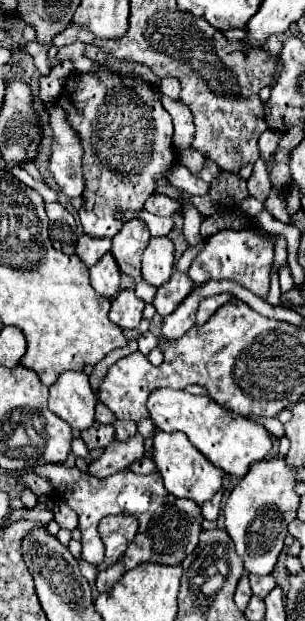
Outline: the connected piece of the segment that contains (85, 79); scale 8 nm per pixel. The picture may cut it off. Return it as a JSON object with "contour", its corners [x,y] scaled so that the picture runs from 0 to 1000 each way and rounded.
{"contour":[[[308,103],[308,110],[282,119],[236,116],[230,122],[216,122],[210,145],[184,158],[184,167],[210,174],[216,196],[256,216],[275,242],[269,274],[282,306],[269,312],[275,332],[256,338],[269,367],[295,380],[367,383],[407,364],[407,357],[380,351],[380,341],[472,338],[472,325],[485,316],[505,312],[518,287],[551,280],[570,264],[584,264],[584,242],[564,232],[564,190],[525,164],[525,145],[505,142],[485,129],[452,119],[380,119],[341,103]]]}

